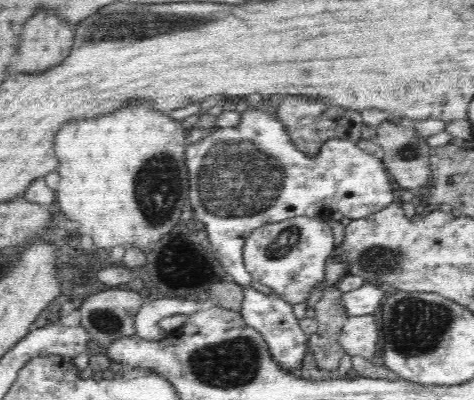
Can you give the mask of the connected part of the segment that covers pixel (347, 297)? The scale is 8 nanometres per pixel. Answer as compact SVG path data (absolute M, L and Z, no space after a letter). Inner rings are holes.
M365 282L362 286L343 293L341 302L346 314L348 316L373 314L385 300L387 294L384 291L384 286Z

